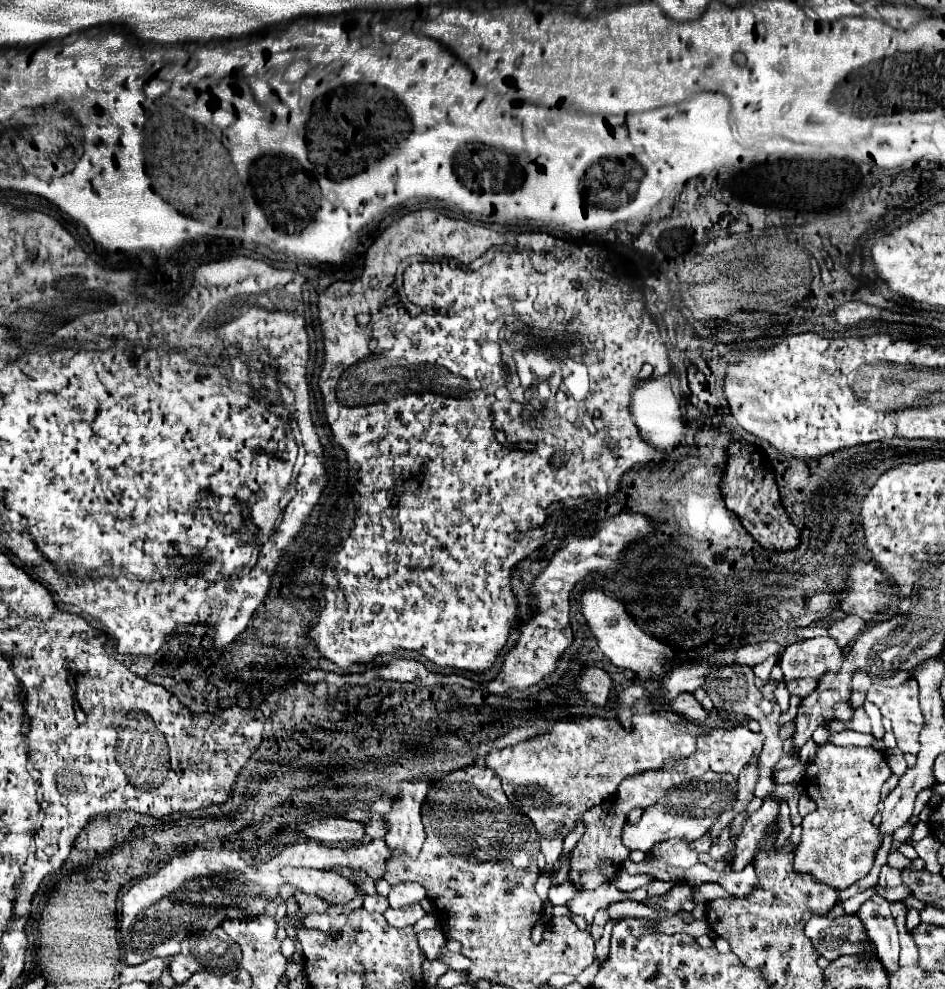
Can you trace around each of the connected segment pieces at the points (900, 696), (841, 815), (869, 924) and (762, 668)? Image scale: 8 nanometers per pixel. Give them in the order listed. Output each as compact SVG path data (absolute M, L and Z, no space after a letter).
M911 677L897 687L871 685L867 699L881 709L881 715L891 719L897 747L903 753L919 753L919 731L923 727L923 715L919 709L919 687Z
M837 747L817 749L815 759L805 771L805 791L817 803L813 815L803 817L801 849L795 853L793 869L811 873L817 881L841 891L865 877L879 847L883 845L879 827L873 825L883 781L891 775L883 752L873 747Z
M871 895L857 911L857 917L863 921L869 939L877 949L877 959L887 969L887 973L895 973L899 969L899 929L891 915L889 903L879 897Z
M773 657L773 659L765 659L763 663L755 665L755 667L753 667L753 671L755 671L755 675L757 675L759 679L767 681L767 679L769 679L769 673L771 673L771 669L773 669L775 665L777 665L777 657Z

